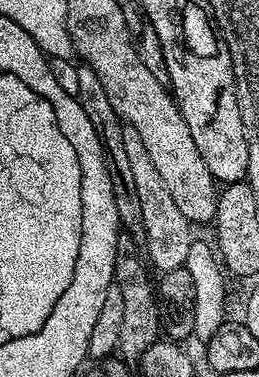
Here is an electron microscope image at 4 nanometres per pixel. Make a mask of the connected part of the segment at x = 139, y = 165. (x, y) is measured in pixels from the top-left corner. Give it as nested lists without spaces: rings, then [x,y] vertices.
[[[123,125],[122,131],[124,132],[124,149],[128,155],[128,161],[132,167],[132,177],[136,183],[136,193],[140,195],[140,212],[146,232],[144,250],[148,255],[149,263],[155,271],[158,269],[158,272],[185,266],[192,241],[192,235],[190,235],[192,224],[186,219],[184,212],[180,212],[180,208],[176,208],[176,200],[172,200],[172,195],[164,185],[164,179],[152,165],[152,156],[148,156],[148,148],[144,148],[144,140],[140,140],[136,128]]]

